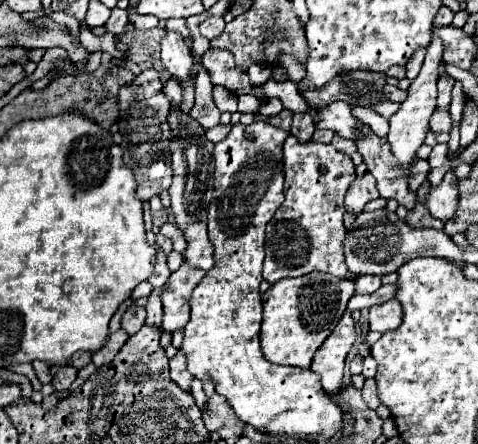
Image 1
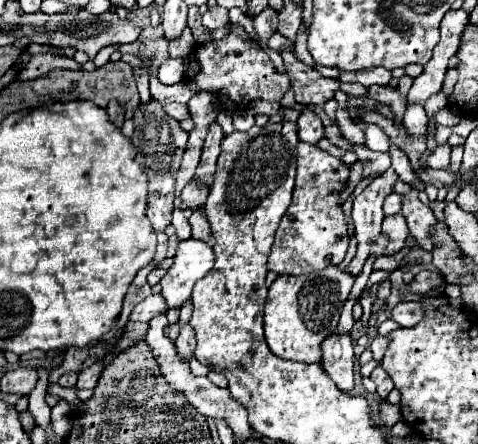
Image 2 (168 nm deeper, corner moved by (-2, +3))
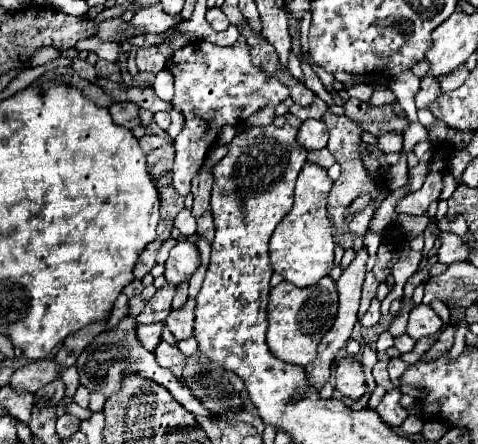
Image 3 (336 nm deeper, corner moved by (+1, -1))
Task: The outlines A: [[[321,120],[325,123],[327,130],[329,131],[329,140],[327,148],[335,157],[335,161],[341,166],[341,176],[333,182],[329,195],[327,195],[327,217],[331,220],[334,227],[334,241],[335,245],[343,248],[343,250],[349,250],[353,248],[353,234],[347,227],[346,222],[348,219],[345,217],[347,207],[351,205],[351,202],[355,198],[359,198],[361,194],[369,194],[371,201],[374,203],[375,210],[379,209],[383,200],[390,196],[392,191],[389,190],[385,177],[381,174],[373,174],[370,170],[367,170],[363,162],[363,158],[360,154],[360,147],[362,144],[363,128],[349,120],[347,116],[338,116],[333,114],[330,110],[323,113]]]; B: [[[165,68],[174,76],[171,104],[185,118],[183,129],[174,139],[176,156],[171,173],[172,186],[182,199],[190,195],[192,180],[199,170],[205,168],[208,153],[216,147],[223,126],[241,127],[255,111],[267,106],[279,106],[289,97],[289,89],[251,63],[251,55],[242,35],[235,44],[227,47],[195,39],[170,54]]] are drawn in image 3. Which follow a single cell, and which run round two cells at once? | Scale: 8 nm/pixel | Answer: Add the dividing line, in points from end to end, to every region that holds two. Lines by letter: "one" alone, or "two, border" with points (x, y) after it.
A: one
B: one

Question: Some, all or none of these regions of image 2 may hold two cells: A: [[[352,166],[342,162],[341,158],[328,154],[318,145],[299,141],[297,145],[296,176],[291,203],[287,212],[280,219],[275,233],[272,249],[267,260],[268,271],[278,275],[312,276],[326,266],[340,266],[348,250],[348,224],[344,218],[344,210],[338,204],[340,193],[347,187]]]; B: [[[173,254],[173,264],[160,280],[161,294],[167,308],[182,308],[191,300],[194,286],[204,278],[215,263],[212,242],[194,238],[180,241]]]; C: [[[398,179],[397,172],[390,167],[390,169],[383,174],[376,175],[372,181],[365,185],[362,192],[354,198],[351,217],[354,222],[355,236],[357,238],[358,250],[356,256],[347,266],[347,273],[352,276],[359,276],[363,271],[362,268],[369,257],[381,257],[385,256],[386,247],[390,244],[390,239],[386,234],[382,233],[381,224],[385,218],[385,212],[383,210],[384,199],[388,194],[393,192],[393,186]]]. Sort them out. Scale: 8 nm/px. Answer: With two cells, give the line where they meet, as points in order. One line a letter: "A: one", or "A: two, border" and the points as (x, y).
A: one
B: one
C: two, border (381, 233), (375, 235), (368, 242), (369, 256)

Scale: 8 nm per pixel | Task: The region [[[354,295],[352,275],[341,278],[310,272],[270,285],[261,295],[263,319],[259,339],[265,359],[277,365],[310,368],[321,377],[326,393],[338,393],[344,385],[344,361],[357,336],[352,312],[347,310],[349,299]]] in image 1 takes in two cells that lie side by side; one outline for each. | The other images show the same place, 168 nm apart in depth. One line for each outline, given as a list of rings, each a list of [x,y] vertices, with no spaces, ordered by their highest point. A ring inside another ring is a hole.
[[[310,272],[270,285],[270,289],[261,295],[263,319],[259,339],[265,359],[277,365],[308,369],[314,354],[334,331],[354,295],[352,275],[341,278],[329,273]]]
[[[346,310],[312,358],[309,368],[321,377],[321,386],[328,394],[338,393],[344,385],[344,361],[356,341],[356,334],[352,312]]]

